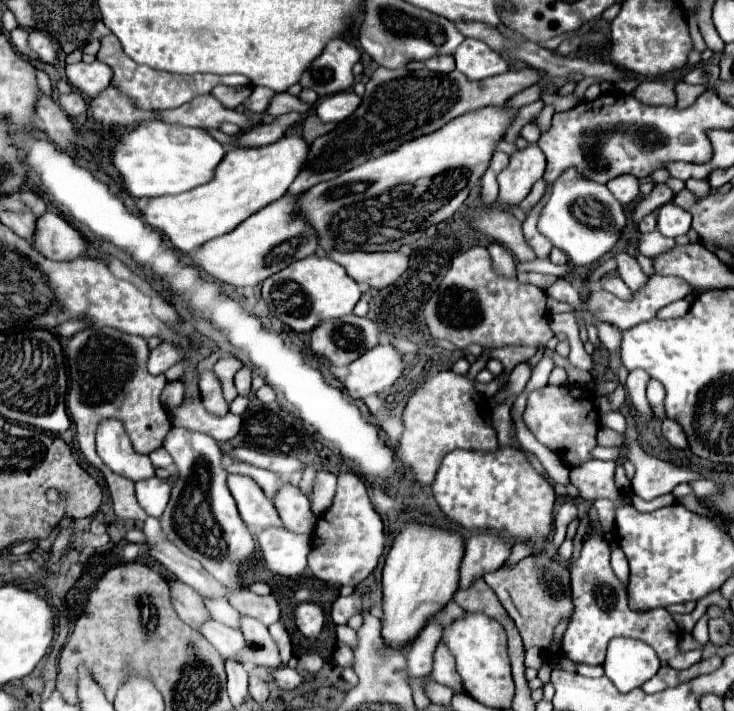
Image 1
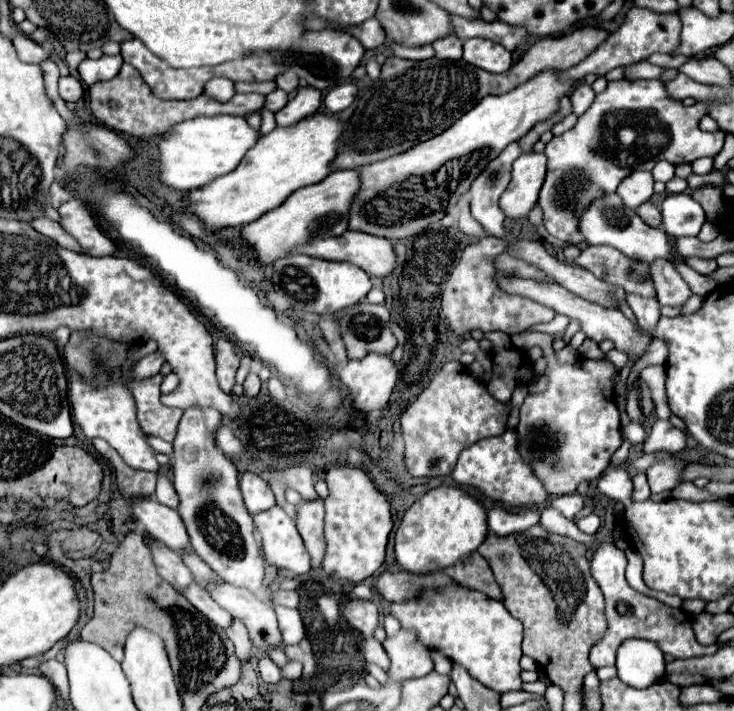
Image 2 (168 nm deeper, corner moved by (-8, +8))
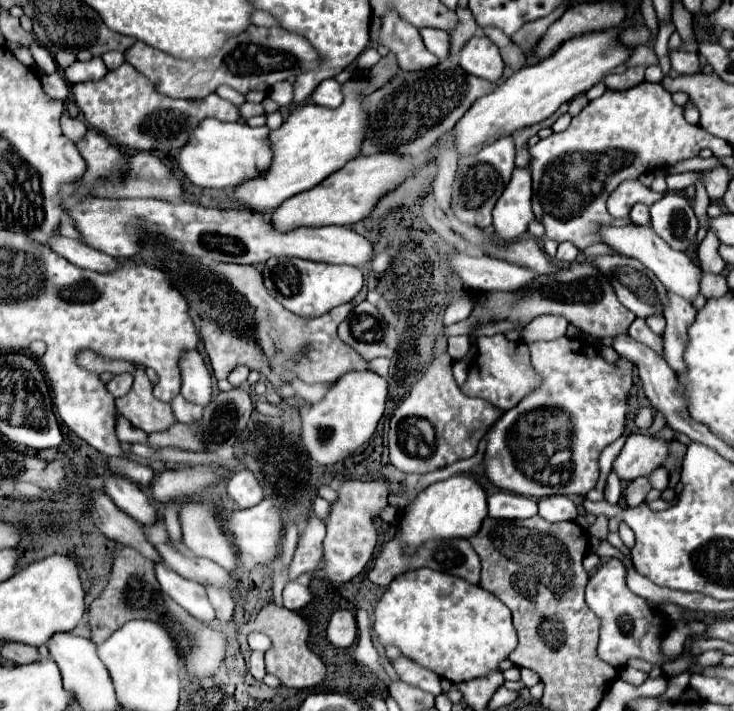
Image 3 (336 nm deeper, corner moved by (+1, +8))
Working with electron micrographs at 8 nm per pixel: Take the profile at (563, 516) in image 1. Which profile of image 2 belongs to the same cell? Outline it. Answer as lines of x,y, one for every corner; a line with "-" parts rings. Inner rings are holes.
576,493
569,495
562,495
552,499
552,507
560,509
568,519
574,519
574,515
578,515
585,506
584,498
-
564,501
564,503
562,503

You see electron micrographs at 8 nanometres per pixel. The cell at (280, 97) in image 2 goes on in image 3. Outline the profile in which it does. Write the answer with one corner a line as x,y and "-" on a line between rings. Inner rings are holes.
245,103
239,107
239,113
241,113
241,121
247,121
249,117
263,115
263,105
261,103

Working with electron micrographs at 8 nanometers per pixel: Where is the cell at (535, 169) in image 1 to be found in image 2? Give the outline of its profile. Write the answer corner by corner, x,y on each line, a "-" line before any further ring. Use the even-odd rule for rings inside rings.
522,153
512,165
512,181
504,195
500,197
502,211
520,219
526,217
528,211
538,201
540,187
546,175
546,155
544,153

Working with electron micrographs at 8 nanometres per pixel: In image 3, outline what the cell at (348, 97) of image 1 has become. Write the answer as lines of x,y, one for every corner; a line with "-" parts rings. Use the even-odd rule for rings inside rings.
325,79
311,93
311,101
317,105
325,105
325,107
339,107
343,101
341,85
335,79

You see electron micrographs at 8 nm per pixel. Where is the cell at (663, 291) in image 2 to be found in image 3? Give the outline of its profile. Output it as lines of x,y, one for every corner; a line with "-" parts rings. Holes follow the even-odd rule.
667,293
669,295
669,305
665,307
665,319
667,319
667,329
663,335
665,341
665,361
675,369
677,373
687,373
687,365
683,361
685,345
689,341
687,329
693,323
697,311
693,305
679,295

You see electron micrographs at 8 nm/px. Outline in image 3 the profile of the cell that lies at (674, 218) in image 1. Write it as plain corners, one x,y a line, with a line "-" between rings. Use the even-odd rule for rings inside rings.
667,191
651,205
651,227
669,247
687,251
695,243
699,221
683,195

